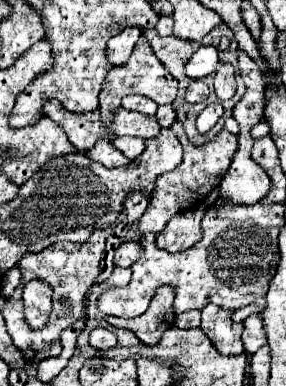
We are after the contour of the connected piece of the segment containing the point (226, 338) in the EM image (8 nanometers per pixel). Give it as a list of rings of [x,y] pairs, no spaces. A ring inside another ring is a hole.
[[[214,304],[206,306],[202,310],[202,330],[212,340],[214,348],[224,356],[238,356],[244,352],[242,344],[242,324],[236,324],[230,320],[230,310],[218,308]]]

